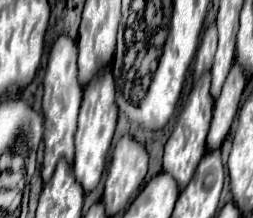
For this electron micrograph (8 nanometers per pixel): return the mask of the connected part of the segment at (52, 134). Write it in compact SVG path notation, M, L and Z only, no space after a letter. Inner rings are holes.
M62 32L50 48L46 74L44 74L44 98L42 98L42 112L44 112L44 166L42 166L42 180L48 182L60 158L72 160L74 156L74 132L76 132L76 116L82 102L82 86L76 74L76 42Z

